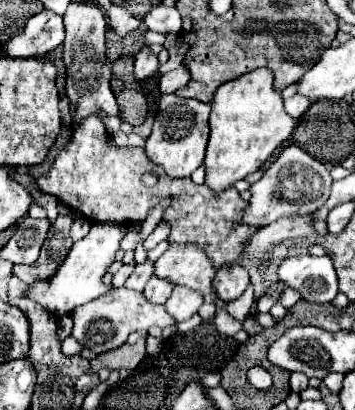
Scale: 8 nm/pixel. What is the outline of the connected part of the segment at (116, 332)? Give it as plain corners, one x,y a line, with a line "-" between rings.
114,288
110,294
104,294
102,298
90,300
78,308
72,310
72,338
80,342
84,348
102,354
106,350
114,350
122,344
126,344
128,336
136,330
148,330
152,326
166,328
174,324
170,314
164,310
164,306
150,304
142,292
126,290
126,288

